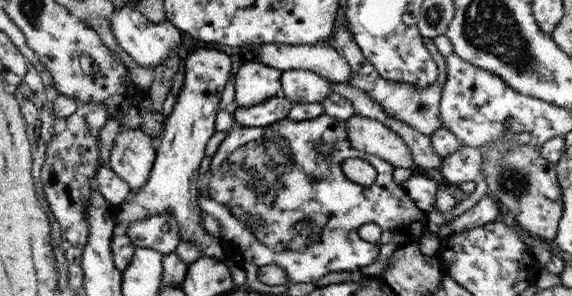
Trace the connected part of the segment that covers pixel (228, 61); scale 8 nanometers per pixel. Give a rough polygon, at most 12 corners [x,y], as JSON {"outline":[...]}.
{"outline":[[192,48],[148,179],[114,234],[168,212],[180,242],[226,261],[202,229],[198,166],[236,60]]}

